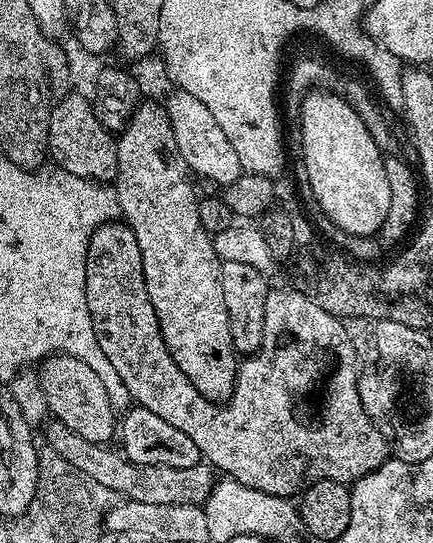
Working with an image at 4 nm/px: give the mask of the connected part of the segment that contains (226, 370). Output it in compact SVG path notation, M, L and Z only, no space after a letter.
M149 99L143 100L139 104L138 109L131 115L126 128L121 130L118 142L118 171L114 174L112 188L116 199L118 200L118 211L121 220L136 235L136 243L140 247L140 259L142 260L142 270L144 271L144 279L146 280L146 290L148 291L148 299L152 303L152 307L156 311L156 319L160 323L160 331L164 335L164 343L168 347L168 351L172 355L172 359L176 359L176 367L180 367L180 371L184 371L184 375L188 375L188 379L192 383L192 387L196 387L196 391L200 391L202 395L209 401L217 401L225 403L230 400L234 393L234 380L238 374L239 358L234 351L234 340L232 339L232 327L228 319L228 307L224 303L224 286L220 283L220 271L222 270L222 262L218 260L216 251L214 250L214 239L210 232L204 227L204 223L200 223L200 211L198 210L199 194L194 194L194 185L192 174L186 168L184 159L178 153L176 147L176 139L172 135L172 127L170 120L166 114L165 104Z

